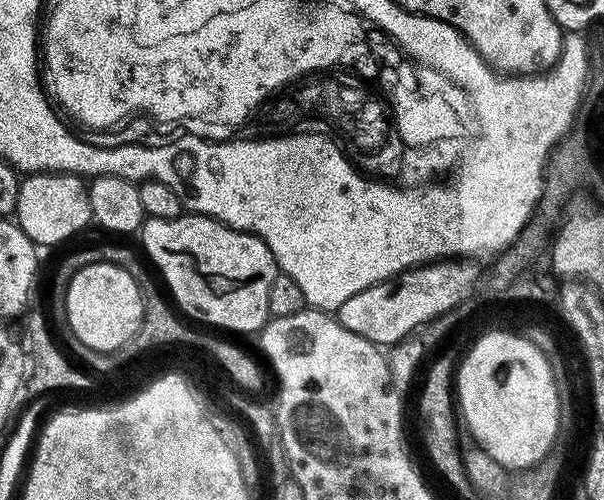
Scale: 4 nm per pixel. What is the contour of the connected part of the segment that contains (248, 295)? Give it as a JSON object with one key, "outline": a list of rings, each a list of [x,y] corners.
{"outline":[[[184,212],[176,220],[147,218],[141,238],[149,265],[160,278],[162,273],[161,281],[164,286],[166,281],[165,289],[168,294],[170,289],[169,297],[176,306],[178,301],[177,309],[183,315],[191,314],[210,326],[219,326],[219,331],[235,330],[238,334],[261,331],[270,321],[268,291],[280,271],[268,244],[255,234],[234,230],[203,214]]]}

